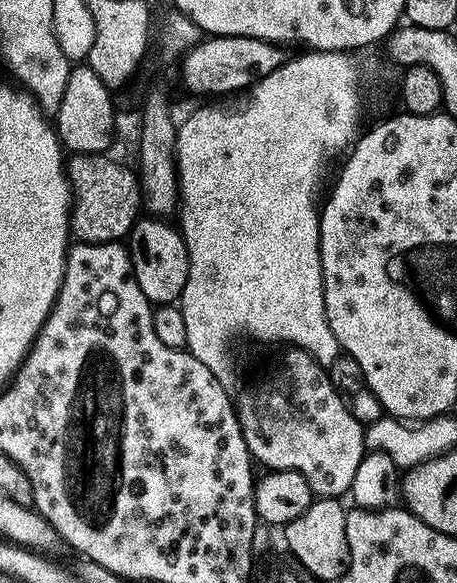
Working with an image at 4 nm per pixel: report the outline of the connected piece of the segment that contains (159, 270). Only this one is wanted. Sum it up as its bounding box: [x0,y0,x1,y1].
[128,215,191,307]

